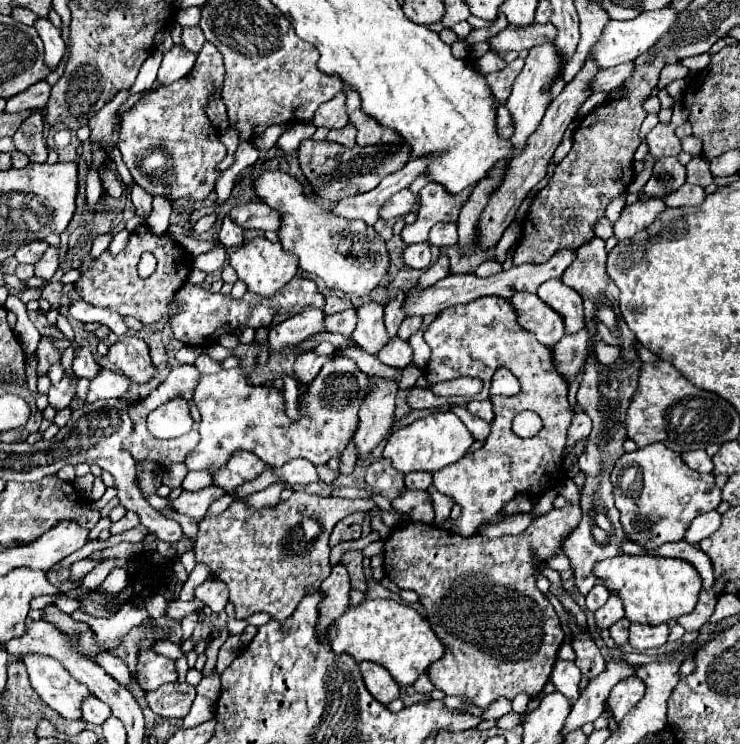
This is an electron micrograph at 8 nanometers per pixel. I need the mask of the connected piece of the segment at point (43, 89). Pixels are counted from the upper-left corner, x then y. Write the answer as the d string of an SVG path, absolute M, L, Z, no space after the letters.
M39 81L37 85L31 85L23 93L17 93L11 99L7 99L5 111L7 113L21 113L25 109L39 111L39 109L45 107L45 103L49 99L49 93L51 93L51 87L45 81Z

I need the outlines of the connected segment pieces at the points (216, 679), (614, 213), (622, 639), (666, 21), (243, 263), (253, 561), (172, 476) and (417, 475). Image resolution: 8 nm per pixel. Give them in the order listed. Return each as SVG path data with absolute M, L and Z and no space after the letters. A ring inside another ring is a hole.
M215 669L206 677L203 677L196 687L197 694L217 700L220 695L221 680Z
M624 192L620 196L613 198L606 208L605 215L612 225L614 225L615 221L617 221L617 219L619 218L620 212L625 206L626 195L627 193Z
M621 619L621 621L617 621L615 625L609 627L611 639L615 641L617 647L621 647L621 645L627 643L627 631L629 631L629 621L627 619Z
M663 7L663 9L657 9L657 11L639 13L639 17L633 19L633 21L609 21L605 25L601 37L597 39L597 43L591 47L587 57L593 57L593 61L601 69L609 69L609 67L633 61L641 53L645 53L649 47L653 47L659 41L659 37L671 29L675 19L677 19L677 11L671 9L671 7Z
M255 237L255 239L243 243L235 253L231 253L229 265L237 271L239 279L247 283L249 291L259 293L263 297L271 297L275 291L281 289L281 285L291 281L297 273L297 257L293 253L283 251L283 247L279 243L271 243L265 237Z
M295 491L287 501L279 501L273 507L263 507L263 509L249 509L243 499L235 499L227 511L223 511L217 517L211 519L201 519L199 525L199 535L195 543L195 557L197 563L207 563L211 567L211 573L215 577L221 577L221 581L227 583L229 587L229 601L235 607L235 619L247 619L253 613L269 613L273 619L283 621L287 619L299 601L305 595L313 595L319 591L323 579L329 577L331 567L329 567L329 545L327 539L333 531L333 527L345 519L347 515L359 513L359 511L369 511L378 508L371 499L341 499L341 497L321 497L321 495L311 495L307 491ZM303 517L313 517L321 523L321 533L319 537L311 543L309 551L303 551L299 555L293 555L293 551L287 547L291 545L291 531L301 523ZM285 557L295 565L295 567L285 567Z
M173 465L173 469L169 469L169 473L163 473L163 485L177 489L177 487L181 487L185 475L187 475L185 465Z
M413 471L413 473L405 475L405 487L407 489L421 489L421 491L425 491L431 485L431 479L433 479L431 473Z

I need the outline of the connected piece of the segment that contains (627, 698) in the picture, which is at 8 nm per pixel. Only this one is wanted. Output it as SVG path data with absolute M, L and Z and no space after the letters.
M629 677L625 681L619 681L607 699L607 705L613 713L613 719L619 723L643 697L645 685L641 685L639 677Z

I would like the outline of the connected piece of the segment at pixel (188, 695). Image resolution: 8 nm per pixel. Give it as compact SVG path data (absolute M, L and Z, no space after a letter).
M179 681L161 685L159 689L145 693L149 709L159 717L169 719L183 719L189 713L193 699L195 699L195 687Z

